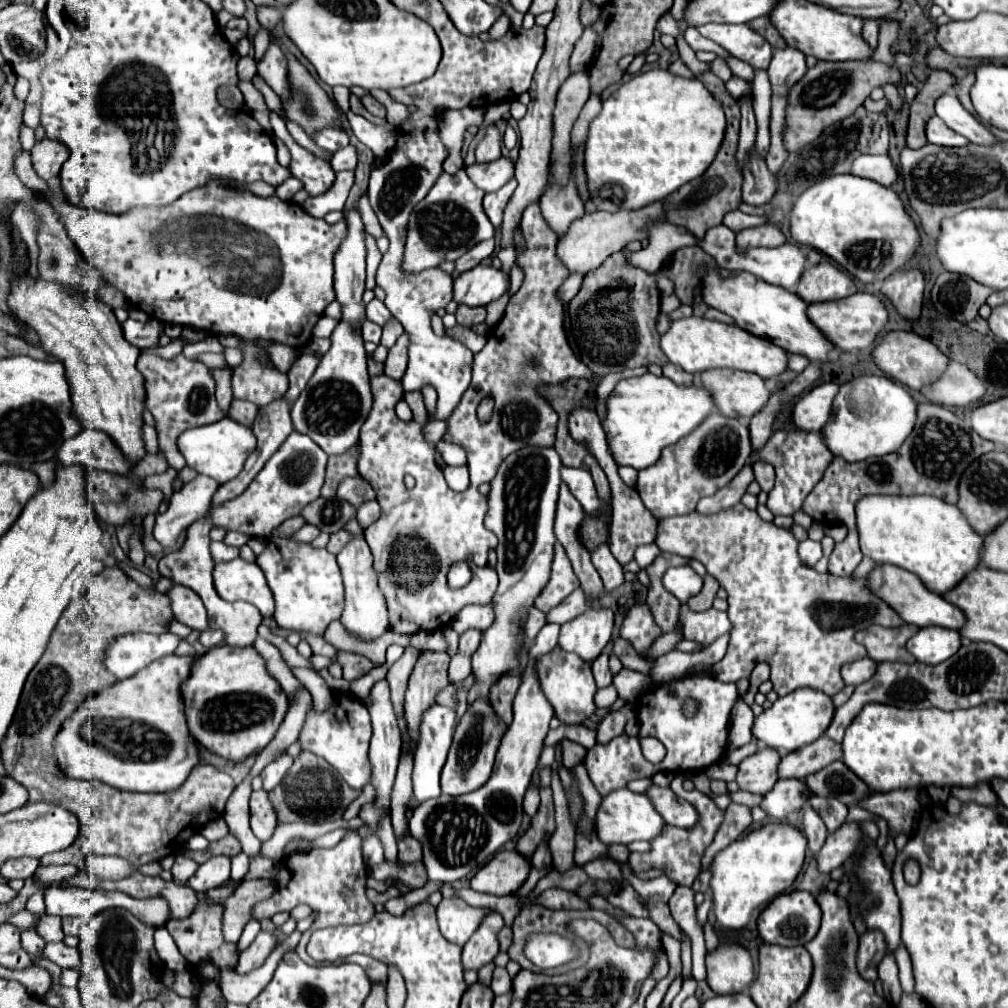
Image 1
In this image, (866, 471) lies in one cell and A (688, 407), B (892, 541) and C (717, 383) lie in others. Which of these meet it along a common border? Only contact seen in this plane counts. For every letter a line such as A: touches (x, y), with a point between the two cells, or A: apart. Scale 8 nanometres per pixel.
A: apart
B: touches (889, 494)
C: apart

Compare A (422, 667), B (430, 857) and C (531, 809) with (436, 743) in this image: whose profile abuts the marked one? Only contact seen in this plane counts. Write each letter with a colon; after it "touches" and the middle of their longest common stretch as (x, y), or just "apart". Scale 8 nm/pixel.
A: touches (419, 724)
B: touches (430, 798)
C: apart

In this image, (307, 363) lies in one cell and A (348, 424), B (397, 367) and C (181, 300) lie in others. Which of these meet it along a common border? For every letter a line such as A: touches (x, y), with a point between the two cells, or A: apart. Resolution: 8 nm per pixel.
A: touches (307, 381)
B: apart
C: touches (288, 385)

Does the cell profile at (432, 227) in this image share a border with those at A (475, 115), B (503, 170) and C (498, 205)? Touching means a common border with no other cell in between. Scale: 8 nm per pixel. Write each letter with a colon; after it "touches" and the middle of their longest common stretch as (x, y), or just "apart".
A: touches (453, 172)
B: touches (473, 180)
C: touches (486, 214)

